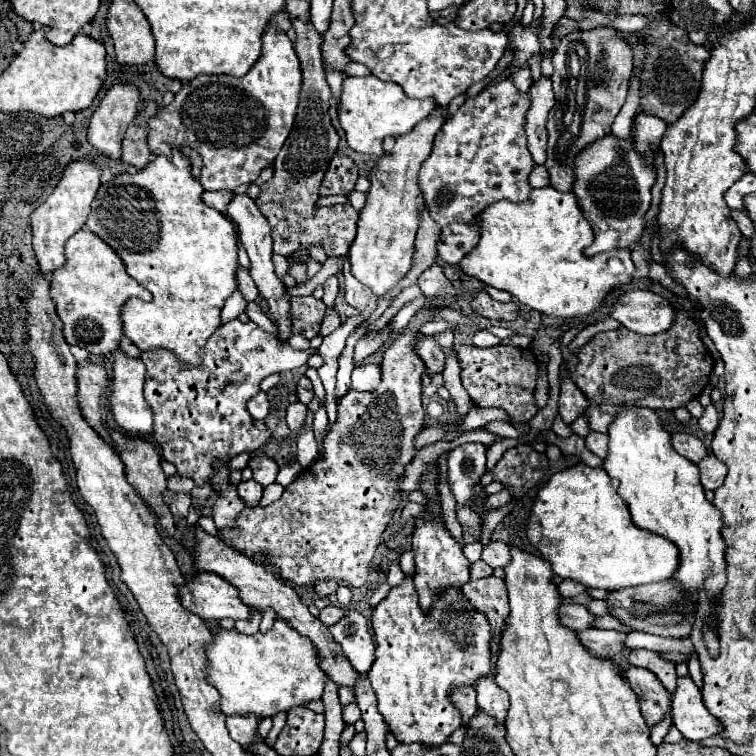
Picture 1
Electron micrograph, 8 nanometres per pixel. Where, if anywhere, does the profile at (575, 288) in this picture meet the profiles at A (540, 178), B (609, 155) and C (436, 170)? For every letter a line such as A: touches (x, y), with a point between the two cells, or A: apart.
A: touches (540, 187)
B: touches (593, 231)
C: touches (506, 200)

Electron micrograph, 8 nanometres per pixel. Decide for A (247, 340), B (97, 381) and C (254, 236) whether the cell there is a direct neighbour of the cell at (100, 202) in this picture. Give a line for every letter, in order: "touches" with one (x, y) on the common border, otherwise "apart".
A: touches (179, 356)
B: apart
C: touches (236, 225)

